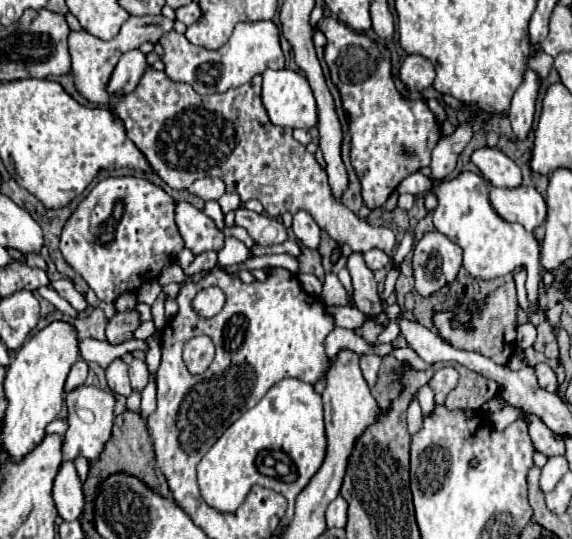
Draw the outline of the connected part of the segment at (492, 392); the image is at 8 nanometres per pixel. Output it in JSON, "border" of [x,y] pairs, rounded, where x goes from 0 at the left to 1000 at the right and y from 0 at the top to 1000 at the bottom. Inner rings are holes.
{"border":[[[788,673],[788,681],[795,681],[802,688],[802,711],[799,718],[781,733],[781,759],[837,759],[848,744],[862,740],[869,733],[869,711],[858,703],[841,699],[830,688],[813,685],[809,677],[795,677]]]}

